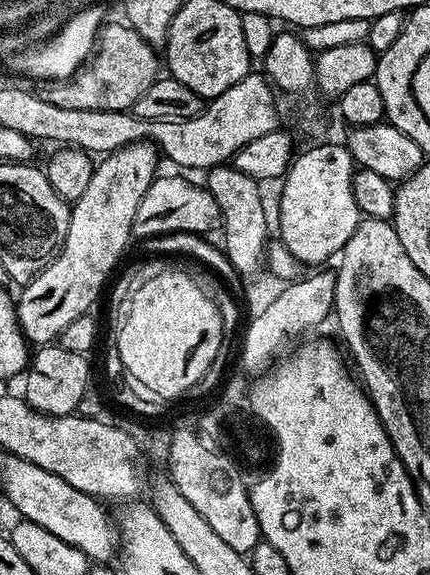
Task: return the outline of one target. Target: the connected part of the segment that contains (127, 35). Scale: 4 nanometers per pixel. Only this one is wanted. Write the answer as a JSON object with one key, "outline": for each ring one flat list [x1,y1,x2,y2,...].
{"outline":[[107,21,98,31,98,41,92,51,92,60,87,61,75,74,68,78,54,80,49,83,47,90,41,91,42,98,48,104,56,104,56,108,88,108,89,110,130,110,148,92,148,88,160,77,160,58,156,55,155,47,149,46,125,21]]}

